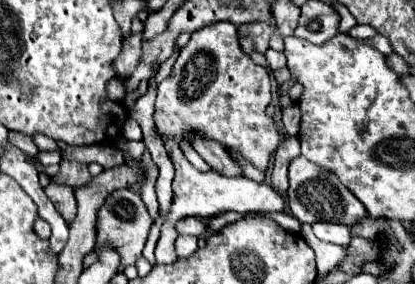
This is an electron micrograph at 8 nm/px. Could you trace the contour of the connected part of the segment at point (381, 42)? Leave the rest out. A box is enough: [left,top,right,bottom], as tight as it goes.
[361,34,394,56]

